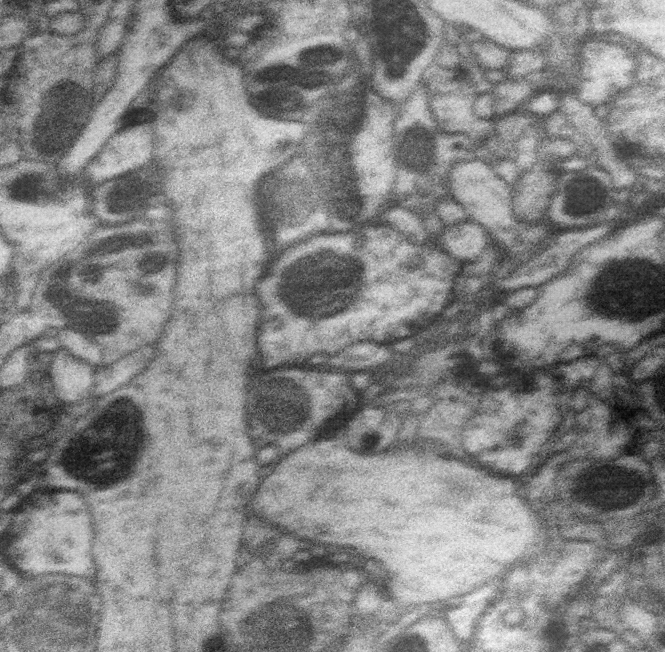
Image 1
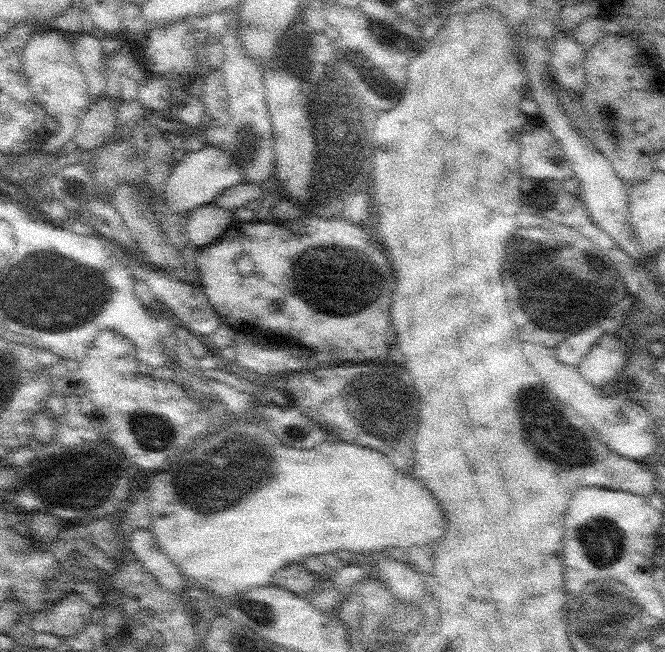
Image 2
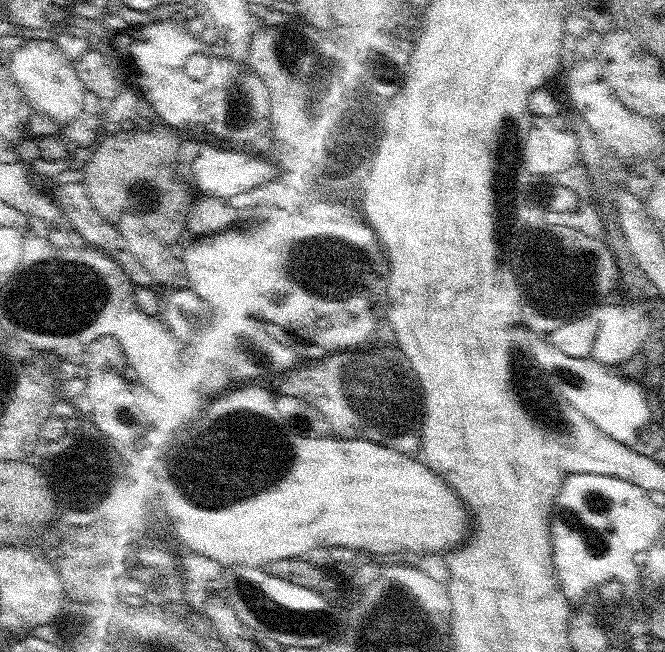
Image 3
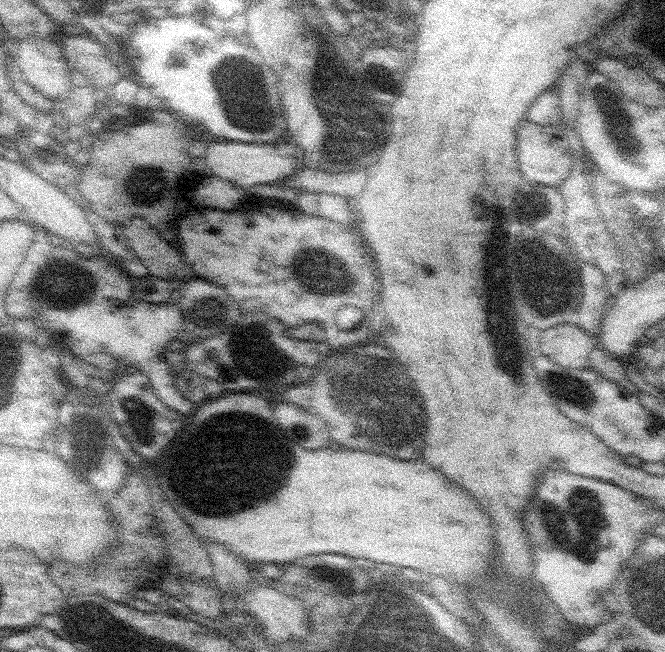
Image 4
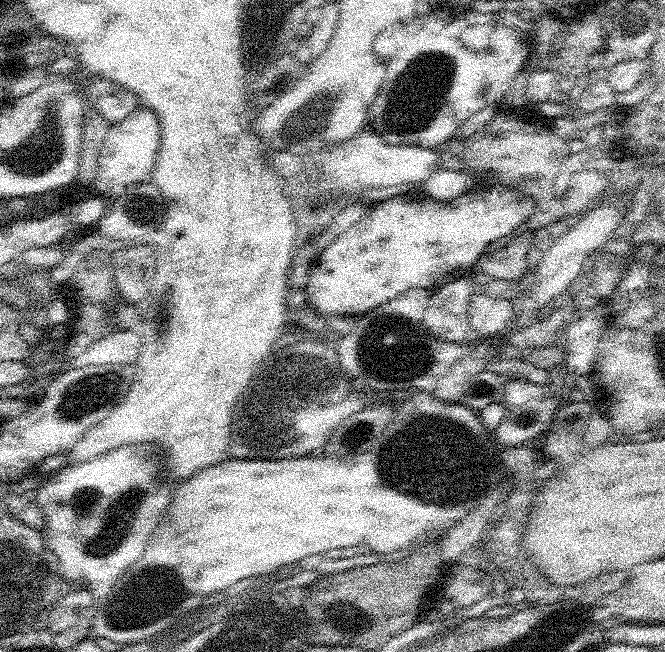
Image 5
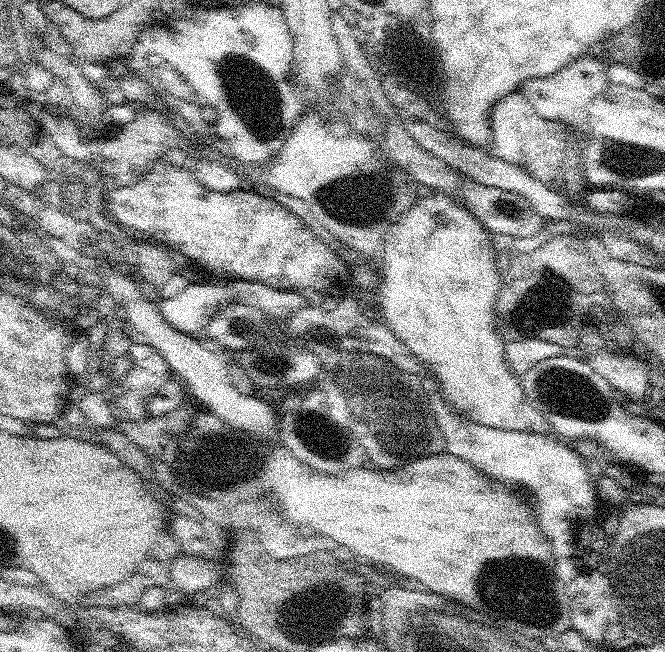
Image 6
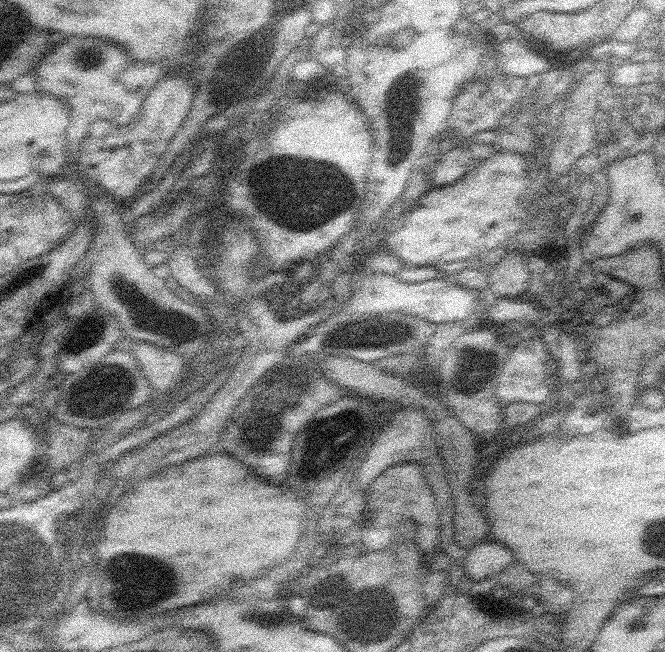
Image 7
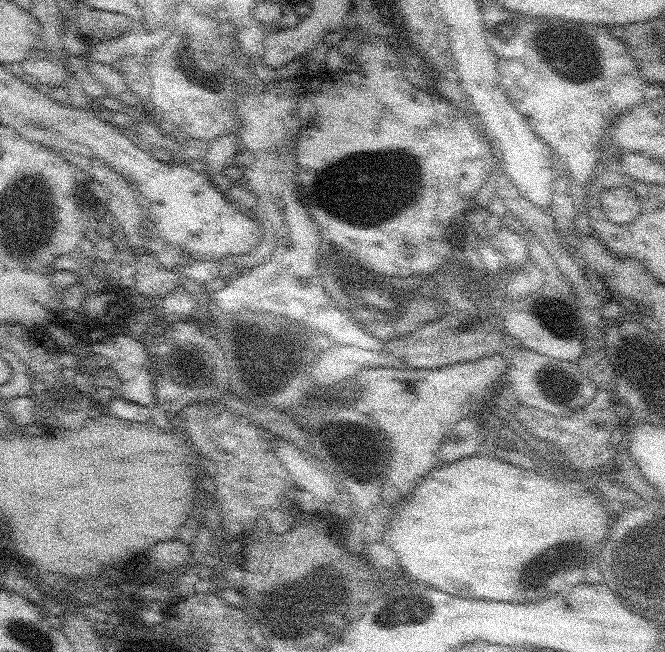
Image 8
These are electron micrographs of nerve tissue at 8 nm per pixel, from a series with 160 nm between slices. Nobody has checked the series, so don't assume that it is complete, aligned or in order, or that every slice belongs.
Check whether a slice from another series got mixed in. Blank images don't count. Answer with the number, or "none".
none

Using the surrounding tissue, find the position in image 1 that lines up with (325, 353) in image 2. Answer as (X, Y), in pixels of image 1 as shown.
(339, 353)

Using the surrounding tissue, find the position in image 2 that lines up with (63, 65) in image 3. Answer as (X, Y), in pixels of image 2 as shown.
(66, 57)

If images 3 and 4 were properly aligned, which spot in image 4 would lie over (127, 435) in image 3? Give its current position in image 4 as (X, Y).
(128, 426)

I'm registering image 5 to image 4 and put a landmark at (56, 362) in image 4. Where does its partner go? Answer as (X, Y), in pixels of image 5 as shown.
(608, 362)

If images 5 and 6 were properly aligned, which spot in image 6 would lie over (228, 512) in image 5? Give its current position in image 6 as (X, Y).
(436, 512)

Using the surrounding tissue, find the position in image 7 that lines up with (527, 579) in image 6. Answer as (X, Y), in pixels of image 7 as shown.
(137, 579)

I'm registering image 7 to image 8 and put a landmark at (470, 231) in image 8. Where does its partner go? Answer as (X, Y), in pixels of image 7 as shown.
(194, 231)

